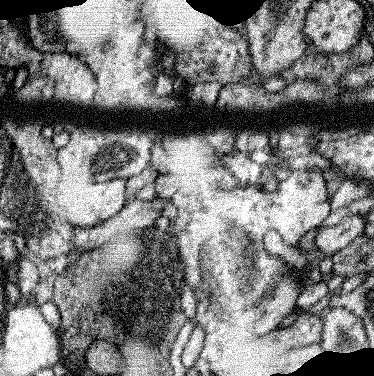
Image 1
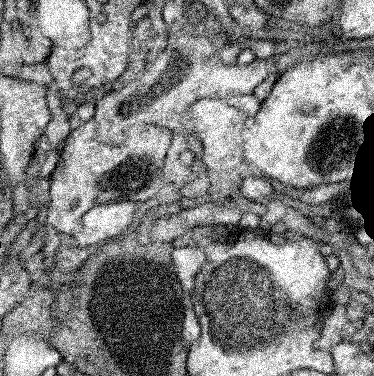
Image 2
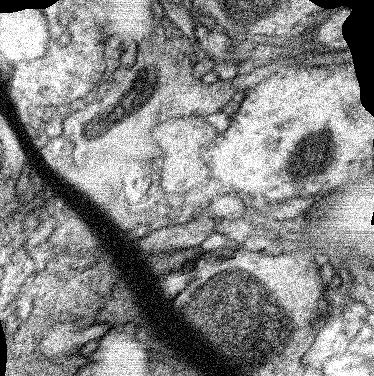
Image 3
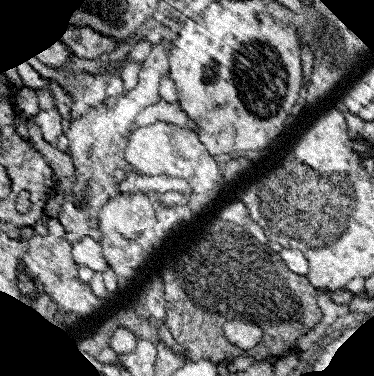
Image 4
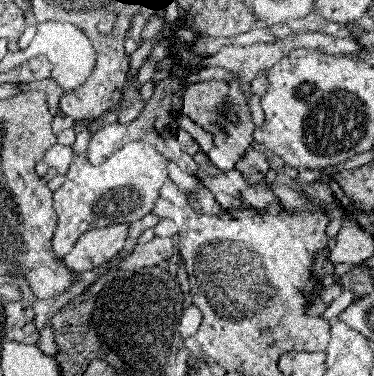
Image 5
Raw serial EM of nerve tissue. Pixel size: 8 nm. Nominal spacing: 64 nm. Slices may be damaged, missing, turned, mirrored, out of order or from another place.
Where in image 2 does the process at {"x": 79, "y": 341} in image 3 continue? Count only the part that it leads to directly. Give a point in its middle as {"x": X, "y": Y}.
{"x": 28, "y": 357}

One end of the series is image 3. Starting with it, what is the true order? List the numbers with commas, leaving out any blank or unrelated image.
3, 2, 4, 5, 1

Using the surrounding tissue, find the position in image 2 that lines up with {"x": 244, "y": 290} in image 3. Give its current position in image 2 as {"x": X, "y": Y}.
{"x": 255, "y": 275}

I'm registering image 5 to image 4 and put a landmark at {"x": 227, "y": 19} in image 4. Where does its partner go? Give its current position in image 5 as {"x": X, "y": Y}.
{"x": 353, "y": 67}

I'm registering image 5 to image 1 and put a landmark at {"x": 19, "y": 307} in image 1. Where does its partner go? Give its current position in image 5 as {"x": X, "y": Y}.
{"x": 16, "y": 343}

